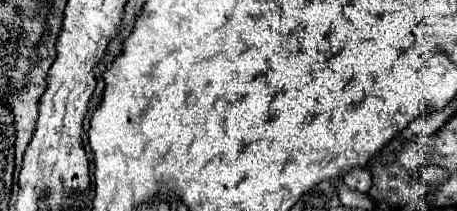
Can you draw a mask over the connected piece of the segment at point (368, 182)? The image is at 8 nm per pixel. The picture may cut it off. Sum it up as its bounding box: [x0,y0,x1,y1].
[344,167,372,193]

